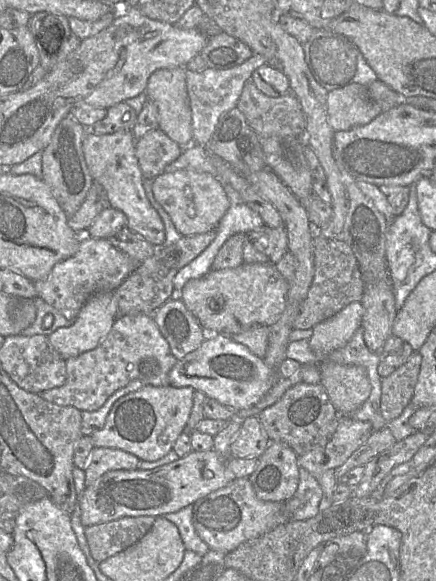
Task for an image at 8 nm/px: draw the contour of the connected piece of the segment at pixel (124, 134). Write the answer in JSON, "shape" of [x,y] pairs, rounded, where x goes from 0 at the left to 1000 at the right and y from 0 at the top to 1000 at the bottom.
{"shape":[[[204,222],[190,241],[190,263],[213,312],[241,330],[245,353],[287,368],[291,391],[300,398],[367,427],[381,411],[378,391],[369,373],[335,337],[328,318],[330,305],[312,270],[310,246],[303,224],[222,232]]]}

